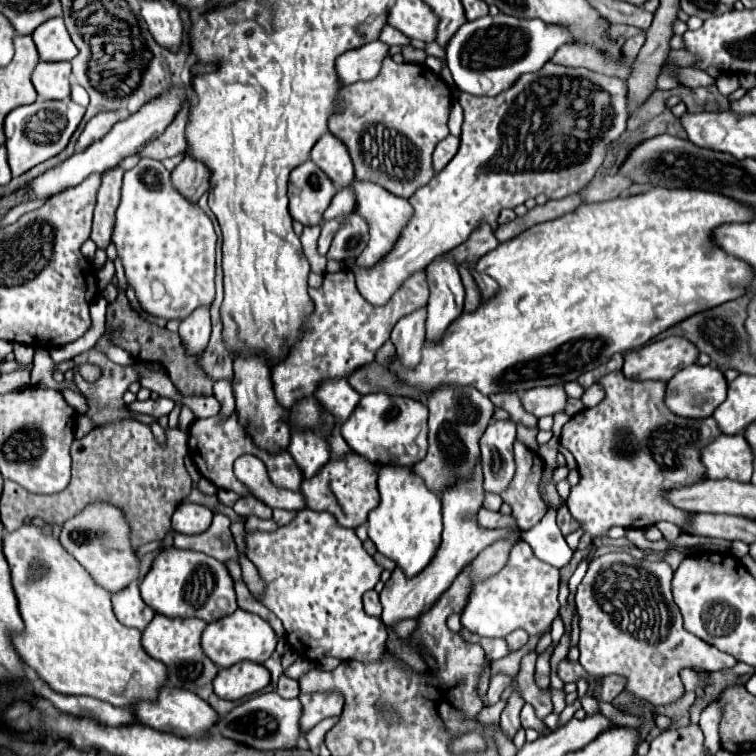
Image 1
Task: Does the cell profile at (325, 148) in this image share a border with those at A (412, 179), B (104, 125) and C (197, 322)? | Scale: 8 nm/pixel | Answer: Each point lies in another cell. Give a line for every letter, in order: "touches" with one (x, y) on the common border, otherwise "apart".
A: touches (347, 150)
B: apart
C: apart

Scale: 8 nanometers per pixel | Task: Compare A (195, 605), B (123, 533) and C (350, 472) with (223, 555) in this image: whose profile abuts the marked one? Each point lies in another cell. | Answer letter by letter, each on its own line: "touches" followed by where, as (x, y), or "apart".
A: touches (201, 552)
B: apart
C: apart

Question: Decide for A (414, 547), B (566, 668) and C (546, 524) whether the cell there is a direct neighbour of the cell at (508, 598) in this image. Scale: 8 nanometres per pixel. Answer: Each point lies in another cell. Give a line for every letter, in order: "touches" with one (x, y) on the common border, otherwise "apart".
A: apart
B: apart
C: touches (536, 556)

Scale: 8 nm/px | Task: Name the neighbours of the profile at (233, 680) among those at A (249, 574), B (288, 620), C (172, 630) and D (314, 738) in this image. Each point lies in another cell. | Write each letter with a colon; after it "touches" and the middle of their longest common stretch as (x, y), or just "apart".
A: apart
B: apart
C: touches (215, 677)
D: apart

